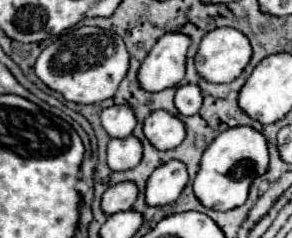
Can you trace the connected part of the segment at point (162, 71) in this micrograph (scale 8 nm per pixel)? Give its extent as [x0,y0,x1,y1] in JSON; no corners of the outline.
[138,33,190,93]

